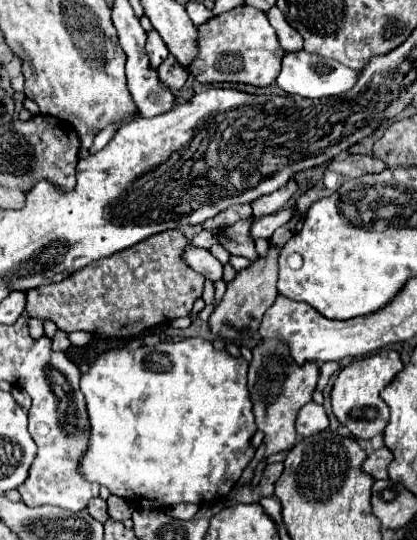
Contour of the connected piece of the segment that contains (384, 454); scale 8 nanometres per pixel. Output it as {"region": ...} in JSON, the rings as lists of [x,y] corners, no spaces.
{"region":[[[381,447],[367,457],[367,461],[363,463],[363,469],[375,479],[387,479],[387,467],[391,461],[393,461],[391,451],[387,447]]]}

